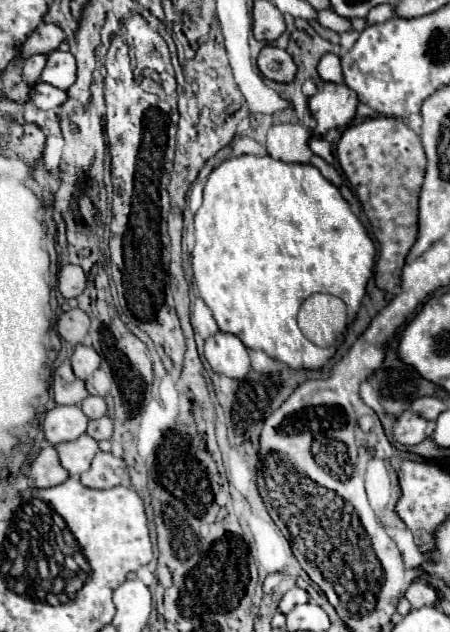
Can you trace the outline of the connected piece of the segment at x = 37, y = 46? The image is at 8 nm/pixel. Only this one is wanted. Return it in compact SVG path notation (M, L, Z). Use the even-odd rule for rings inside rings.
M42 23L38 29L34 29L34 33L30 33L30 37L26 37L26 41L22 41L22 45L18 45L18 57L24 61L32 55L46 55L58 49L62 41L64 33L60 27L52 23Z

